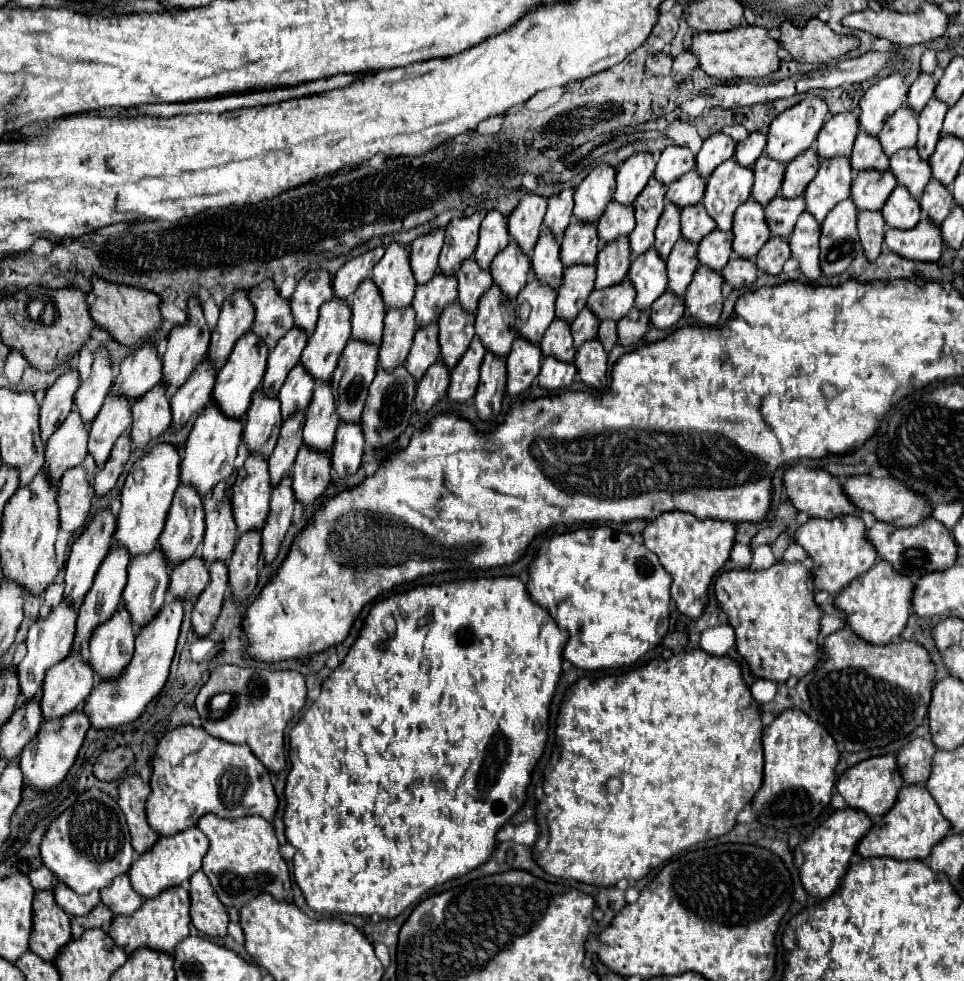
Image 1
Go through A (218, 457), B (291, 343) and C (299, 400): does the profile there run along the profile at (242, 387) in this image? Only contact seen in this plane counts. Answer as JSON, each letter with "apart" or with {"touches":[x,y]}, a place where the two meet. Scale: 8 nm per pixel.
{"A":{"touches":[224,414]},"B":{"touches":[265,369]},"C":"apart"}

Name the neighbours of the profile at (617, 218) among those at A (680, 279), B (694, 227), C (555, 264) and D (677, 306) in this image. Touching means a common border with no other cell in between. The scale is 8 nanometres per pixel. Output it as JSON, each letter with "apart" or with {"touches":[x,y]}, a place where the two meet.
{"A":"apart","B":"apart","C":"apart","D":"apart"}

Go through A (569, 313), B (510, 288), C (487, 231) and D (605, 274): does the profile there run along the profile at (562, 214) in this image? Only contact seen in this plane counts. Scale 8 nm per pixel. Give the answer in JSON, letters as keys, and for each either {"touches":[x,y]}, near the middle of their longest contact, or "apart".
{"A":"apart","B":"apart","C":"apart","D":"apart"}

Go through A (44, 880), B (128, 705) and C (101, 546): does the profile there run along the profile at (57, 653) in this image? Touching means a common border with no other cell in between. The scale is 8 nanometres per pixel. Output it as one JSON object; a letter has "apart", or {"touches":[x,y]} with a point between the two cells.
{"A":"apart","B":"apart","C":{"touches":[70,602]}}

